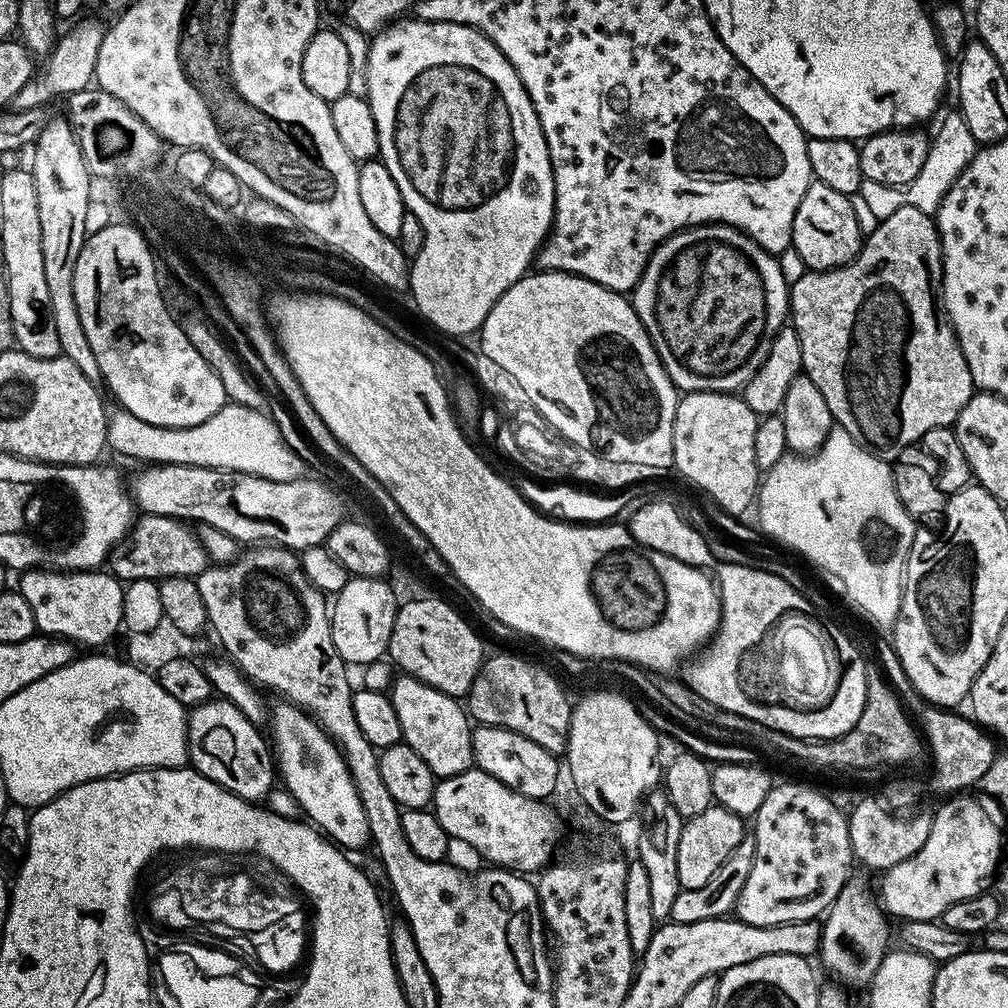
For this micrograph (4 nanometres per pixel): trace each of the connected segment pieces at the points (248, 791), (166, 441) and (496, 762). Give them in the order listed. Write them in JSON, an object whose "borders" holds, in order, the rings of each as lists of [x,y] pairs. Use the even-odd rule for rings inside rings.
{"borders":[[[[213,698],[204,704],[199,704],[191,709],[186,716],[186,756],[191,767],[195,768],[206,778],[210,778],[218,786],[225,788],[244,800],[260,802],[274,787],[274,756],[270,751],[270,744],[267,739],[260,737],[261,729],[252,724],[229,700]]],[[[225,403],[218,414],[198,426],[163,428],[116,410],[108,418],[108,443],[120,456],[149,464],[193,464],[203,468],[223,468],[225,472],[245,472],[274,482],[290,482],[305,475],[304,460],[292,456],[280,428],[267,411],[250,410],[241,404]]],[[[488,724],[473,727],[472,758],[475,767],[486,774],[498,778],[502,786],[514,790],[531,800],[547,801],[548,795],[556,788],[560,776],[562,780],[562,764],[555,755],[547,752],[538,742],[530,742],[522,734],[505,728],[491,728]]]]}

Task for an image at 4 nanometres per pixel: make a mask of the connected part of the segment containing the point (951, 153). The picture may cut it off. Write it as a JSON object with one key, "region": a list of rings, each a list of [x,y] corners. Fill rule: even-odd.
{"region":[[[952,110],[945,114],[944,121],[941,122],[936,136],[934,132],[931,142],[930,154],[926,154],[926,163],[923,164],[922,170],[918,170],[918,178],[914,178],[914,182],[904,185],[903,188],[889,188],[884,194],[888,196],[877,198],[875,217],[877,221],[885,220],[903,204],[909,204],[929,214],[936,213],[942,198],[950,190],[950,186],[954,186],[958,174],[962,174],[962,170],[966,170],[966,166],[978,151],[974,134],[970,134],[970,126],[966,126],[966,118],[962,118],[959,110]]]}

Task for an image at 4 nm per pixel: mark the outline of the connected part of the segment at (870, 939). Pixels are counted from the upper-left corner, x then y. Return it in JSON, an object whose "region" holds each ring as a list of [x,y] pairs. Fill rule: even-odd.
{"region":[[[853,879],[841,888],[837,900],[830,905],[822,920],[818,961],[841,985],[849,989],[871,985],[882,958],[890,951],[888,944],[889,917],[868,889],[864,880]],[[864,984],[864,985],[863,985]],[[852,987],[852,988],[851,988]]]}

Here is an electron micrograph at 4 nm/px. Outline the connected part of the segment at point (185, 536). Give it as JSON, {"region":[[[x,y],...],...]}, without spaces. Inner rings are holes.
{"region":[[[141,515],[135,521],[127,539],[110,556],[110,571],[121,582],[133,580],[159,582],[166,578],[187,576],[195,578],[209,567],[209,564],[208,554],[197,529],[183,520],[175,520],[172,516]]]}

